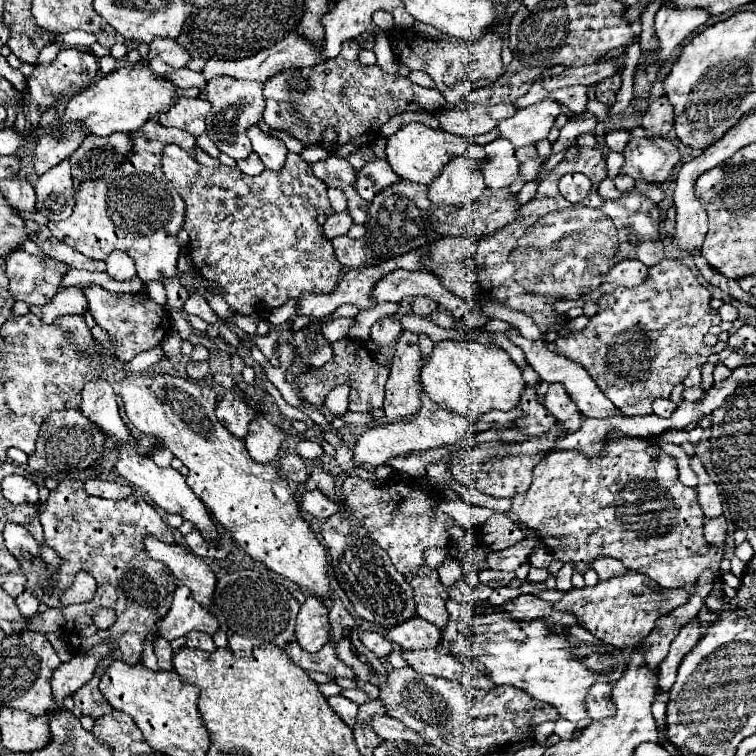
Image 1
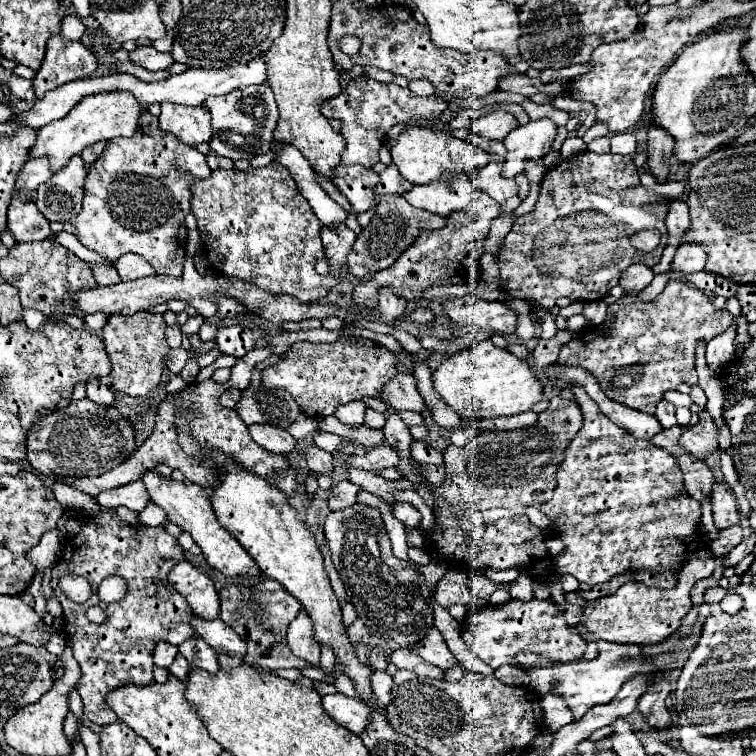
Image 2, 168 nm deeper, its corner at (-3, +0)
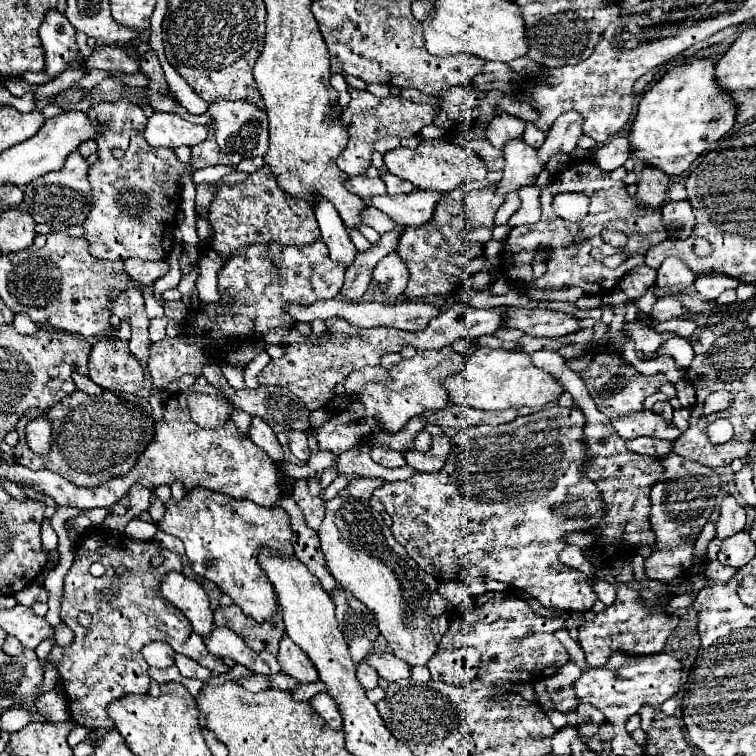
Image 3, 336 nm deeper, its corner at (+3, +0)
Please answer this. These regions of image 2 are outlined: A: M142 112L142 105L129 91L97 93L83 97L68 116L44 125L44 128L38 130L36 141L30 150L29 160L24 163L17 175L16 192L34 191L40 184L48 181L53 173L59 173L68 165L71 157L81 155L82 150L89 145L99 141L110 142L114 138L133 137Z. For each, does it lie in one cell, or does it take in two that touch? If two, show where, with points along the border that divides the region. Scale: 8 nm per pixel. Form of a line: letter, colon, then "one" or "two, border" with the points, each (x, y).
A: two, border (29, 160), (35, 157), (44, 157), (53, 172)

